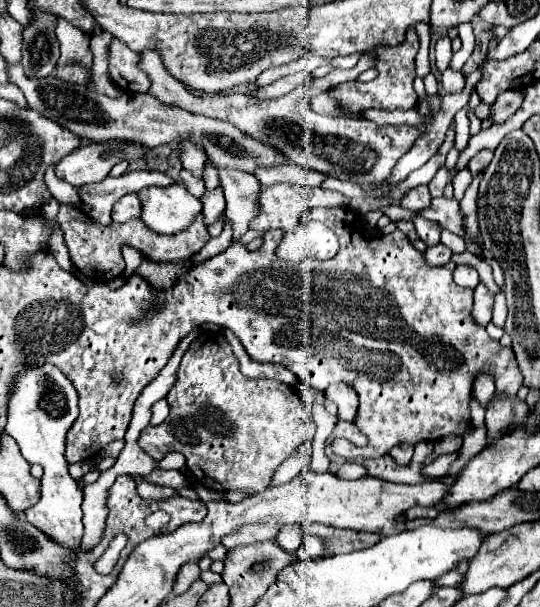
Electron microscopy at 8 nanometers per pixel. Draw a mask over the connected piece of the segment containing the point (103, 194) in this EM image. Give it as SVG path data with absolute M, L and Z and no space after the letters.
M130 171L120 177L108 175L104 181L96 183L96 185L84 185L78 189L78 193L80 193L82 201L92 207L90 215L94 217L94 221L106 225L108 213L116 199L120 199L128 193L138 193L140 189L150 187L150 185L166 187L166 185L174 185L174 179L162 171Z

